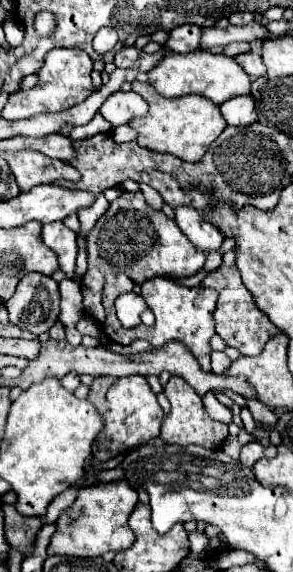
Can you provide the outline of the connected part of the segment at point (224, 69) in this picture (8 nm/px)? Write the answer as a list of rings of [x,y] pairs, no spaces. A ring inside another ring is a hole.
[[[196,50],[188,54],[176,54],[168,52],[158,66],[154,66],[148,72],[150,84],[166,98],[186,96],[186,94],[200,94],[208,100],[212,100],[216,106],[224,104],[230,98],[236,96],[250,96],[250,76],[238,66],[234,58],[228,58],[224,54],[210,54],[208,50]]]

